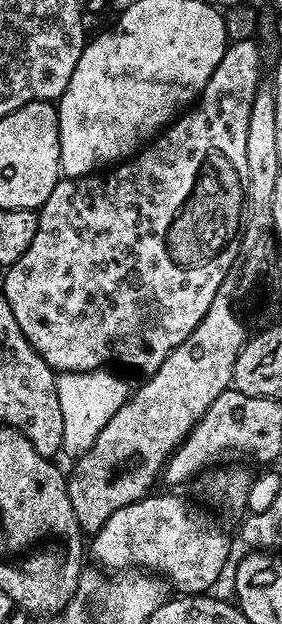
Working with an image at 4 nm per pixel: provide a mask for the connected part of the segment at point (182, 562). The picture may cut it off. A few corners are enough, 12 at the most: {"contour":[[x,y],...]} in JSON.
{"contour":[[178,493],[116,509],[90,551],[184,595],[230,559],[209,510]]}

